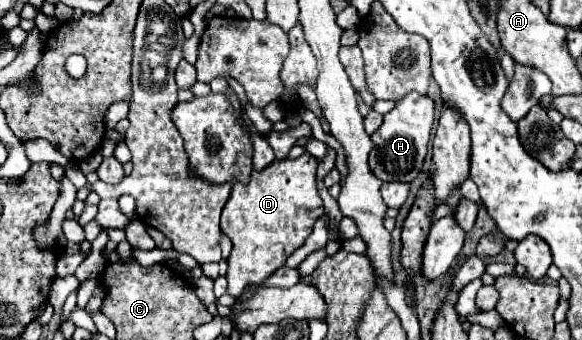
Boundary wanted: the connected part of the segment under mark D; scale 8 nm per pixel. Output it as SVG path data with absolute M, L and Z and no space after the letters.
M304 152L298 158L274 160L262 172L252 172L250 184L246 186L240 182L234 182L232 196L226 202L222 210L222 220L220 220L222 232L232 240L232 252L228 256L228 272L226 272L230 296L240 298L248 290L246 286L250 284L260 286L268 276L272 276L278 268L286 264L286 258L296 248L300 248L308 238L308 234L312 232L312 226L316 222L314 218L322 210L322 200L316 190L316 166L318 166L318 160Z

